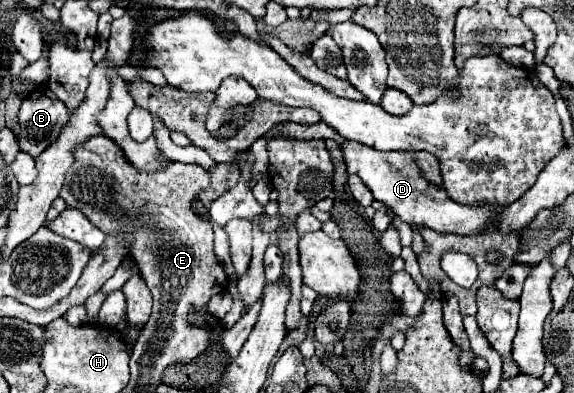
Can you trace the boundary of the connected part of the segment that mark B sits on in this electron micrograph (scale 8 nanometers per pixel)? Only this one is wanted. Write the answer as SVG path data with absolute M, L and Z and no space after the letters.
M37 87L33 89L19 109L19 147L21 151L29 153L31 157L39 157L47 145L59 137L63 123L67 123L67 107L59 101L49 97L47 89Z

